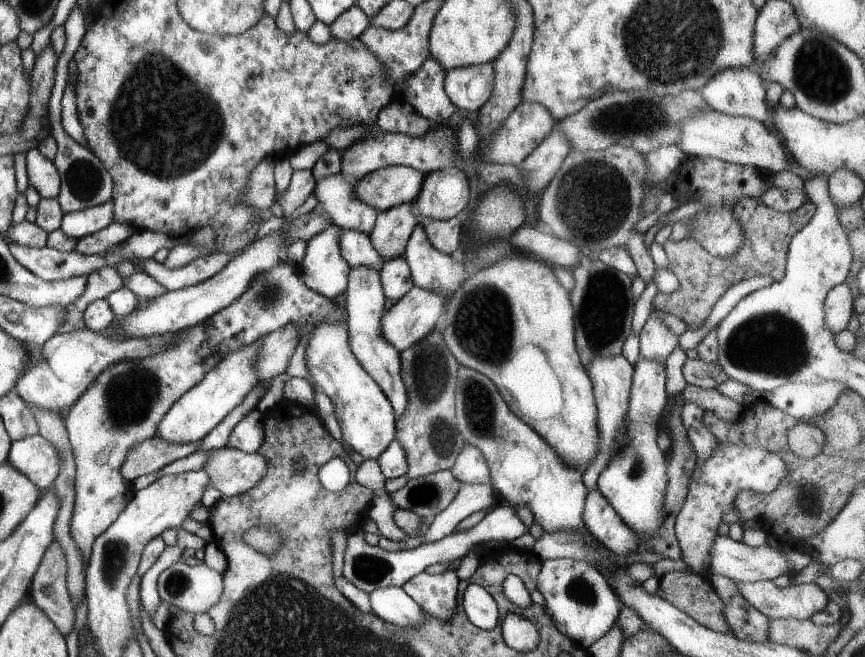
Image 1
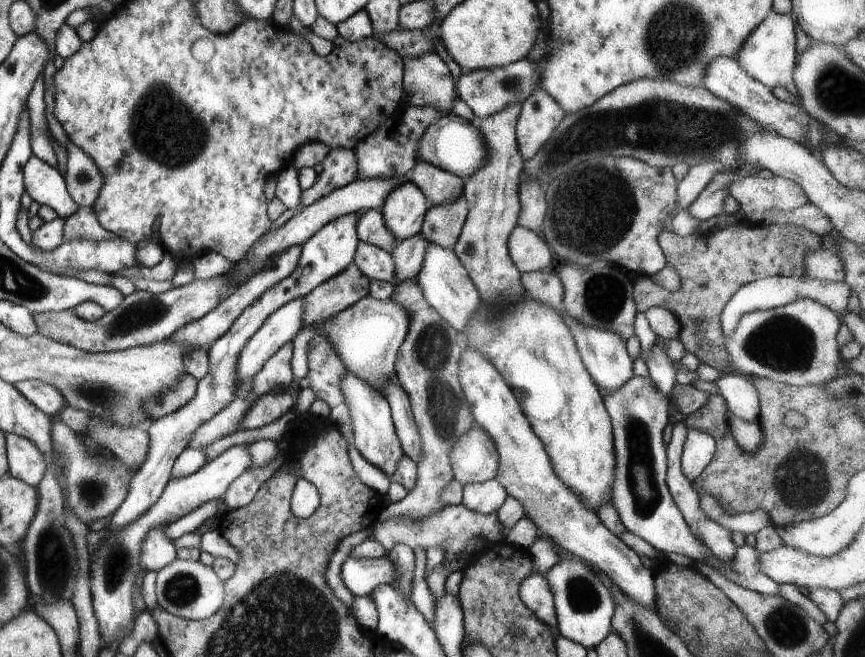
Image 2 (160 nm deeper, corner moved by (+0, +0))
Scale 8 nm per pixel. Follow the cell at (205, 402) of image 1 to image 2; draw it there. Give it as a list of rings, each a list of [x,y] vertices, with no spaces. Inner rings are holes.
[[[304,296],[292,298],[274,310],[241,347],[234,375],[236,390],[244,378],[252,378],[281,345],[291,341],[299,332],[302,326],[303,309]]]

